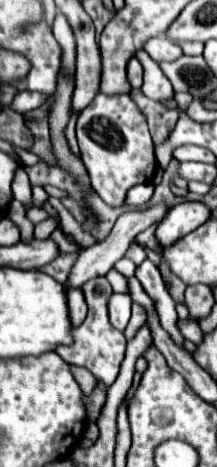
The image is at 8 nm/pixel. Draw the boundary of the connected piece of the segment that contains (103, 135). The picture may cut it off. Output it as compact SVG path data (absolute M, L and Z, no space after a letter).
M95 95L95 99L79 113L77 141L95 193L111 207L121 207L133 185L149 183L155 175L157 159L153 153L147 119L129 95Z

